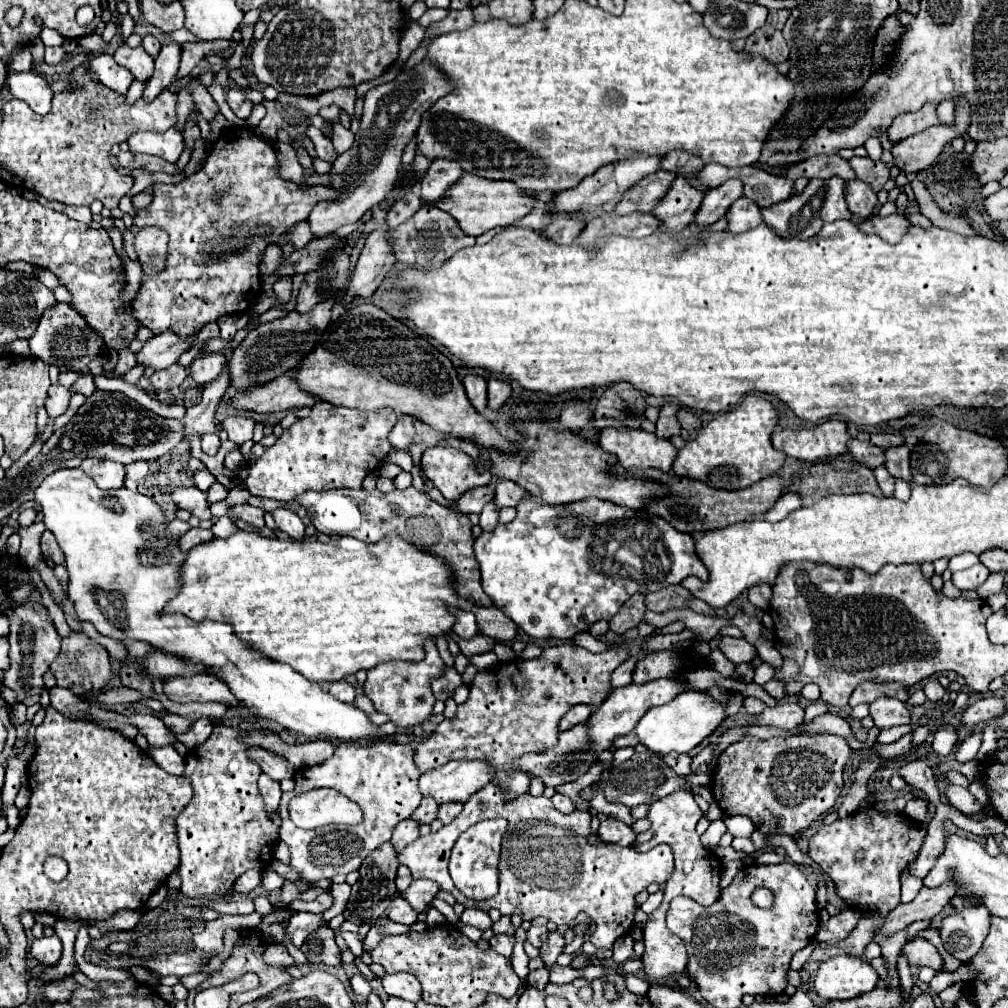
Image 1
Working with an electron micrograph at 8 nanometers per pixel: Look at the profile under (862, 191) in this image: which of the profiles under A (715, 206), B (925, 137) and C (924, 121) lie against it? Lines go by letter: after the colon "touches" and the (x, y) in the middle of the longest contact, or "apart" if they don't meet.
A: apart
B: apart
C: apart

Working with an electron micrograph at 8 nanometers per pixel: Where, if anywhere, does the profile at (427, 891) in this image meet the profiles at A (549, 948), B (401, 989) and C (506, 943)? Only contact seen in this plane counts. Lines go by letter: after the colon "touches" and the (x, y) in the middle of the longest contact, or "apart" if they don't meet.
A: apart
B: apart
C: apart

